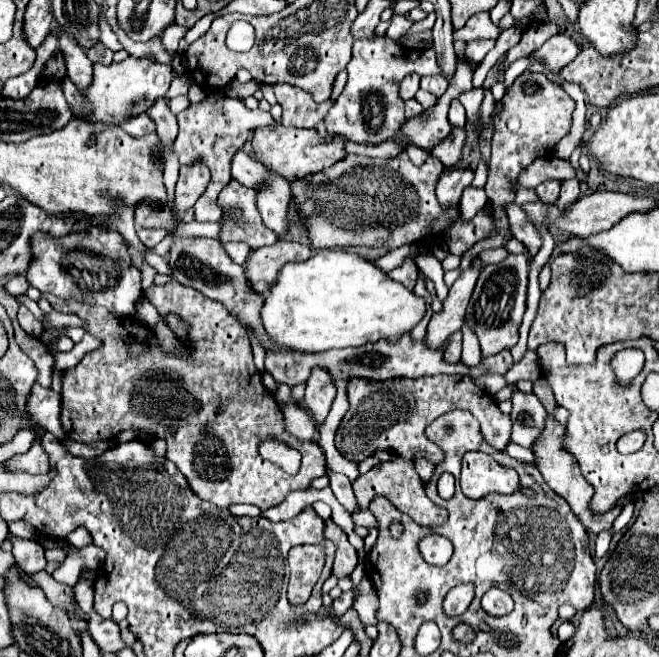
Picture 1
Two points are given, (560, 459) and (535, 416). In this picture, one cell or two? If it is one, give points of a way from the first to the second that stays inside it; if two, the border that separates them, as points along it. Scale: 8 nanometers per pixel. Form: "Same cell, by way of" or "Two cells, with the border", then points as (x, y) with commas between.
Two cells, with the border (531, 449), (535, 440), (542, 432), (547, 417), (547, 411), (543, 403), (533, 393)

